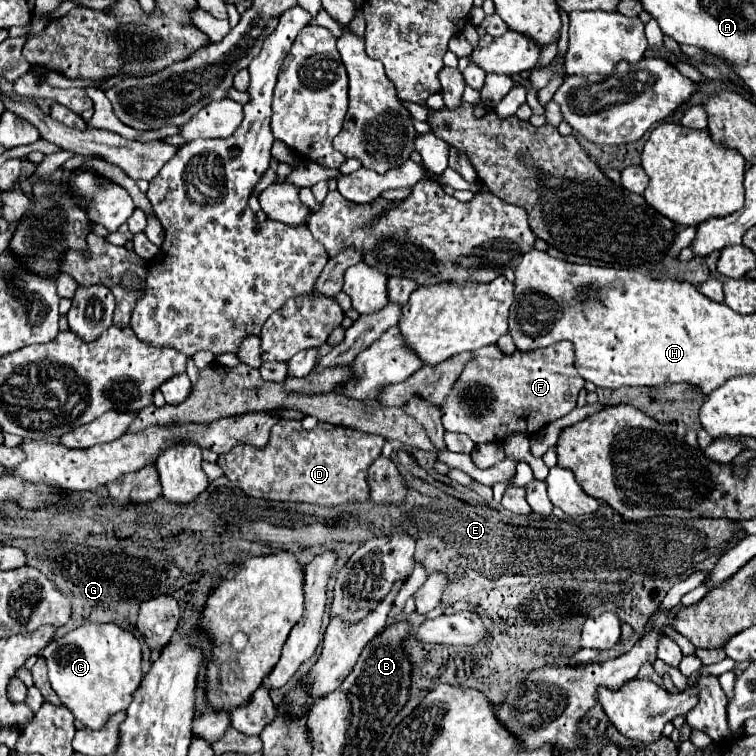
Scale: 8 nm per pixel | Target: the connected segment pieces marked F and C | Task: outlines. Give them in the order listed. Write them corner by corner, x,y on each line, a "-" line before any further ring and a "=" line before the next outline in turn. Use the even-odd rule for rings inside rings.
557,342
537,352
517,350
501,360
475,356
465,364
441,406
443,428
445,432
467,434
475,444
505,442
511,434
533,436
575,408
584,384
573,368
573,346
569,342
=
83,624
47,644
41,656
47,662
53,692
91,730
103,728
109,716
127,710
143,678
141,642
117,624

